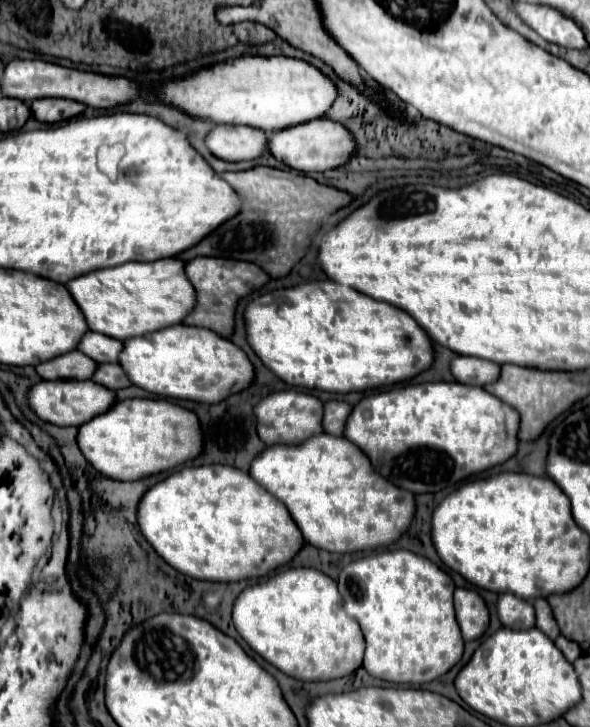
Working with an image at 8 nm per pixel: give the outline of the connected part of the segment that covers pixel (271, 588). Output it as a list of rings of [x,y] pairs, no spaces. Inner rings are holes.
[[[283,568],[267,580],[257,581],[241,592],[233,606],[233,624],[241,638],[269,664],[283,674],[305,682],[327,682],[353,674],[365,652],[365,640],[355,618],[343,612],[343,602],[335,580],[313,568]]]

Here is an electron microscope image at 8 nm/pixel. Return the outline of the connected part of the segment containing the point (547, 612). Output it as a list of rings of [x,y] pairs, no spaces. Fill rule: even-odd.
[[[537,598],[533,600],[533,606],[535,606],[535,612],[537,612],[537,628],[547,634],[551,640],[555,640],[559,636],[559,628],[557,628],[557,622],[553,618],[553,612],[551,612],[551,606],[547,604],[545,598]]]

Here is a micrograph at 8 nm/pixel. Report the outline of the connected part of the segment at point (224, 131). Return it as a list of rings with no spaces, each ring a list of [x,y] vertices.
[[[213,126],[207,136],[207,148],[221,160],[243,162],[255,160],[267,152],[269,136],[263,130],[249,126]]]

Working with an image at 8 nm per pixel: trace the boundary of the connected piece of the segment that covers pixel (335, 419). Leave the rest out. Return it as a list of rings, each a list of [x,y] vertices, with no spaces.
[[[325,402],[325,418],[323,418],[323,428],[327,434],[333,434],[333,436],[343,436],[343,430],[345,430],[345,422],[351,414],[353,406],[347,404],[347,402]]]

